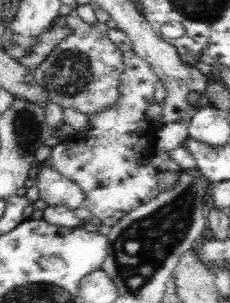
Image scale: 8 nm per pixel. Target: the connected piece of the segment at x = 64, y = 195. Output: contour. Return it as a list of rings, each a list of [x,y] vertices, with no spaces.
[[[44,163],[37,173],[33,173],[33,179],[39,189],[39,198],[48,202],[49,206],[82,207],[84,191],[74,181],[63,177],[52,165]]]

